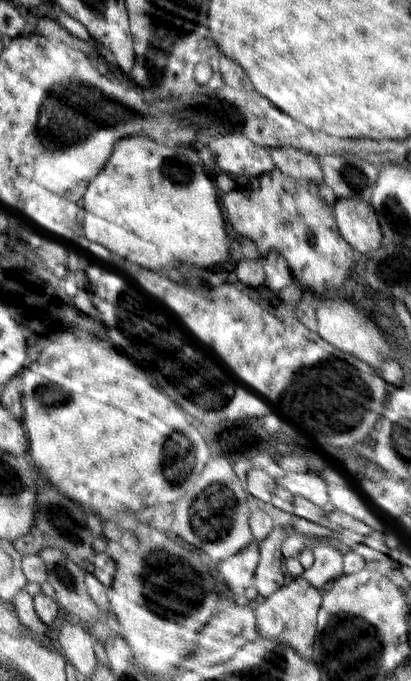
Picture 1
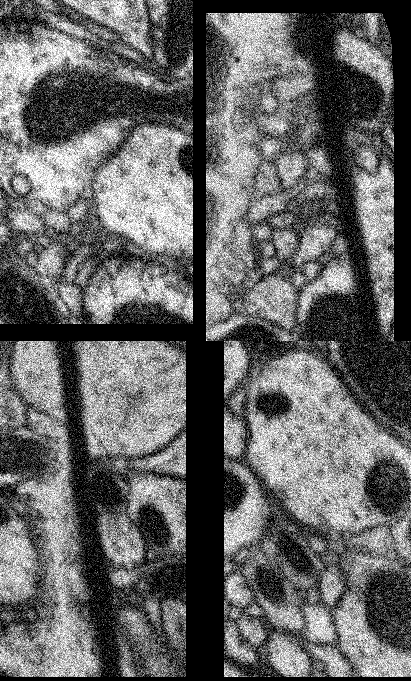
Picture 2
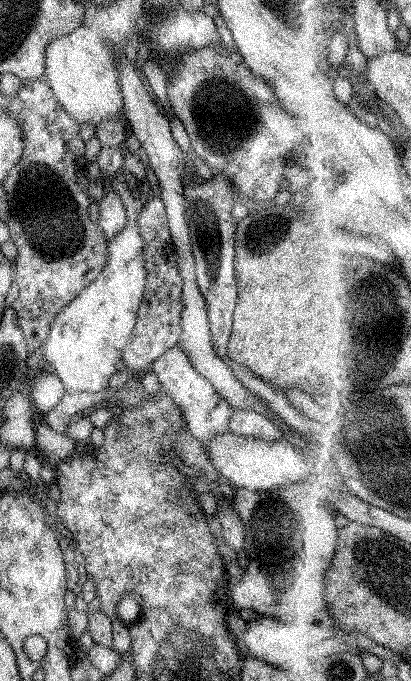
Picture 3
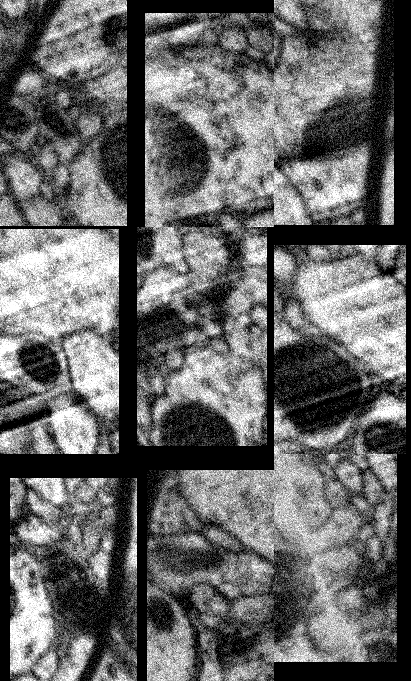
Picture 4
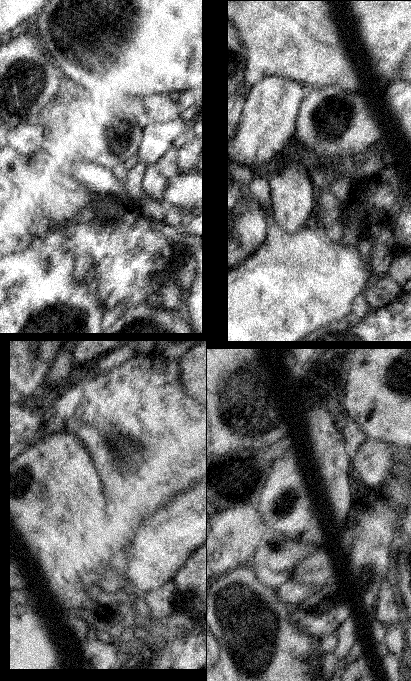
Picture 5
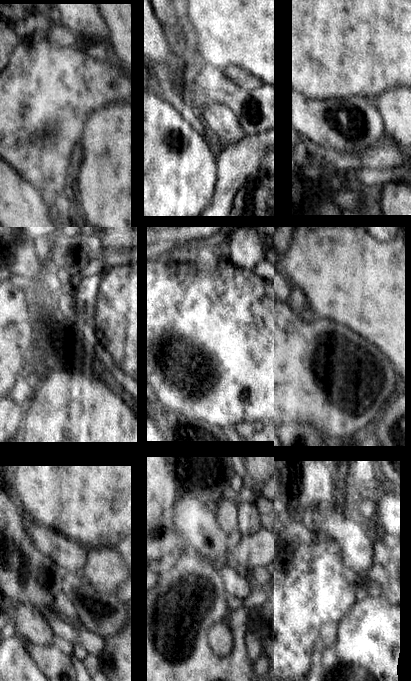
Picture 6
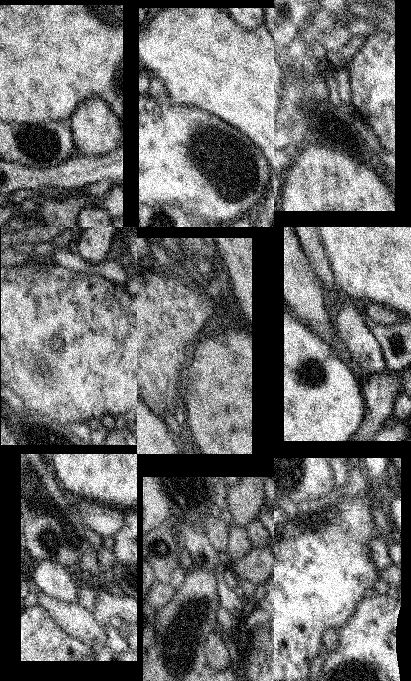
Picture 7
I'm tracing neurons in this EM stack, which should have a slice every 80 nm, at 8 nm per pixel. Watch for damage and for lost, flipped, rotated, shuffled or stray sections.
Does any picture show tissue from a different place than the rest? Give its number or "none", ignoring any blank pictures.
3

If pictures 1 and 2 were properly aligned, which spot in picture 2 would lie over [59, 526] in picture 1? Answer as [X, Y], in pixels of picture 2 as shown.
[273, 537]

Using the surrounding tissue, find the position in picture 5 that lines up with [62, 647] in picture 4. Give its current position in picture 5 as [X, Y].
[339, 416]

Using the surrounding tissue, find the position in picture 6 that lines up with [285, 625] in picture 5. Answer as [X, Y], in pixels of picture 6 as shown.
[125, 620]

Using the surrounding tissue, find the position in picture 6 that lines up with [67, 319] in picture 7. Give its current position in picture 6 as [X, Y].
[213, 317]

